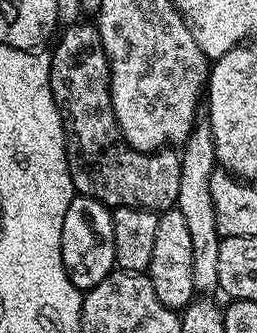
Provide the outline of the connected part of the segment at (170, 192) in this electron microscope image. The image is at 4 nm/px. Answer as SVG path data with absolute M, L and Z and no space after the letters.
M75 22L63 35L58 35L59 43L56 44L55 50L50 51L51 55L51 91L55 94L55 103L59 109L59 115L63 121L63 132L67 135L67 163L69 164L69 172L71 179L75 185L76 191L84 198L95 198L108 208L117 206L140 206L146 210L162 212L170 210L178 203L179 189L181 188L181 160L176 151L171 148L160 148L150 152L146 150L134 150L129 143L123 139L122 132L119 131L117 124L117 116L113 112L113 100L111 99L111 64L107 59L107 52L103 47L102 36L99 34L98 25L87 22Z

